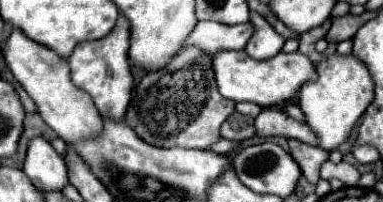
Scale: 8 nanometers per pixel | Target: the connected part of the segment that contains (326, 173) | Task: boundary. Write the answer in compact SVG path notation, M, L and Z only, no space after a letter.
M327 160L323 166L321 166L321 178L329 180L329 178L337 178L341 180L345 186L357 186L359 178L361 178L361 172L349 164L349 162L339 162L339 164L333 164L331 160Z

